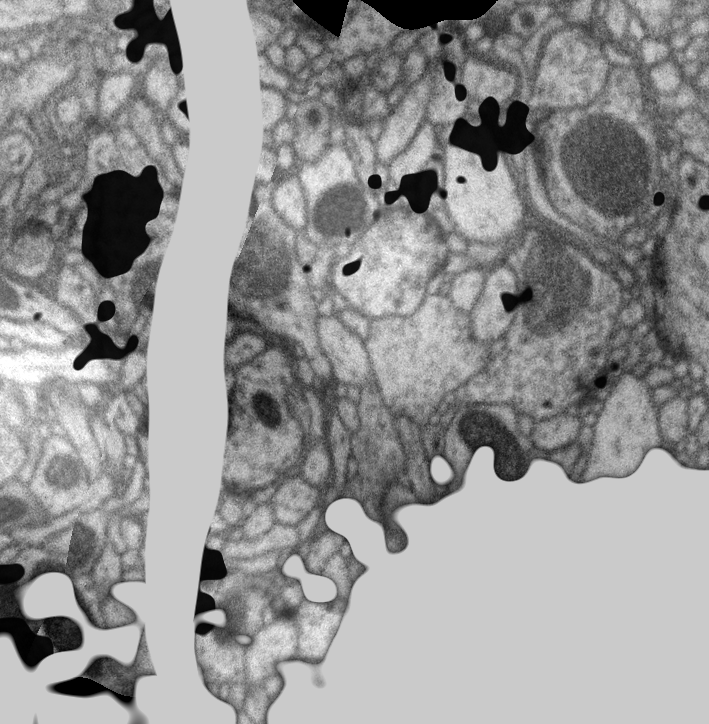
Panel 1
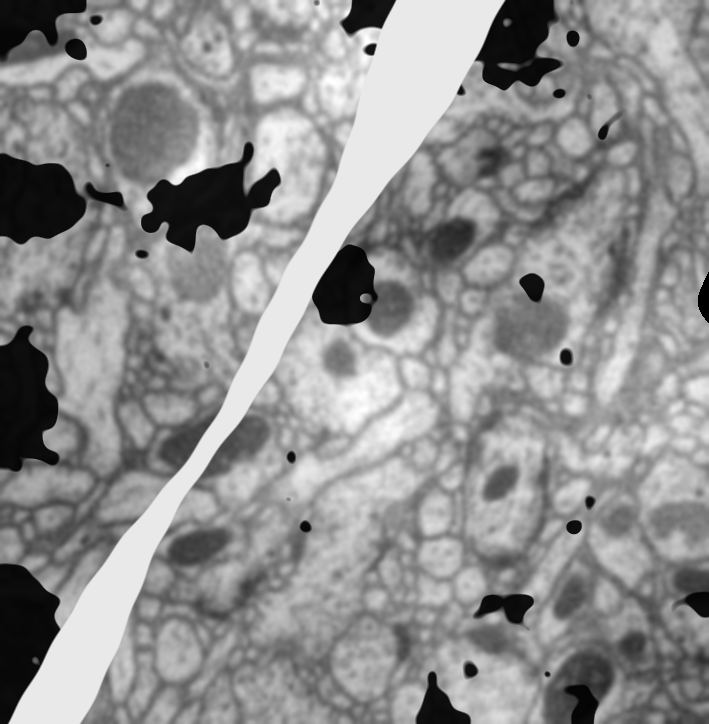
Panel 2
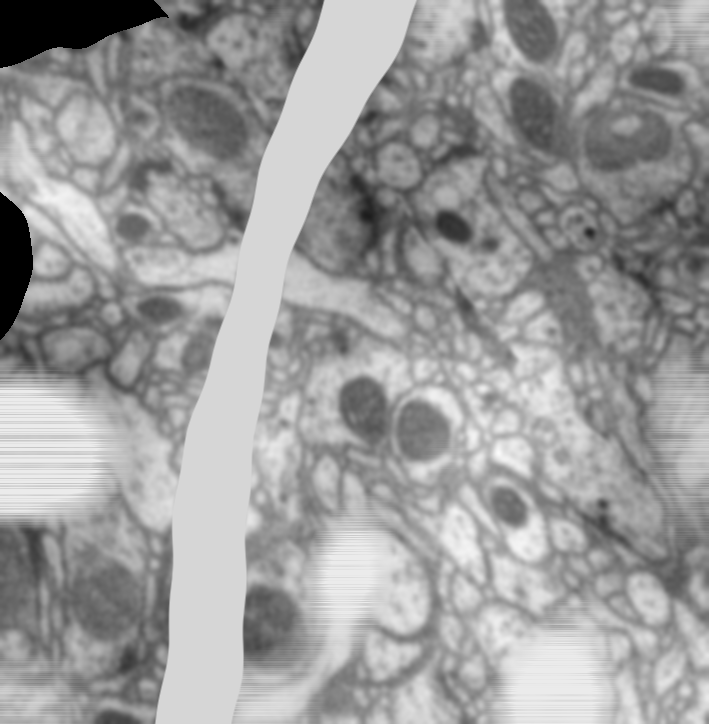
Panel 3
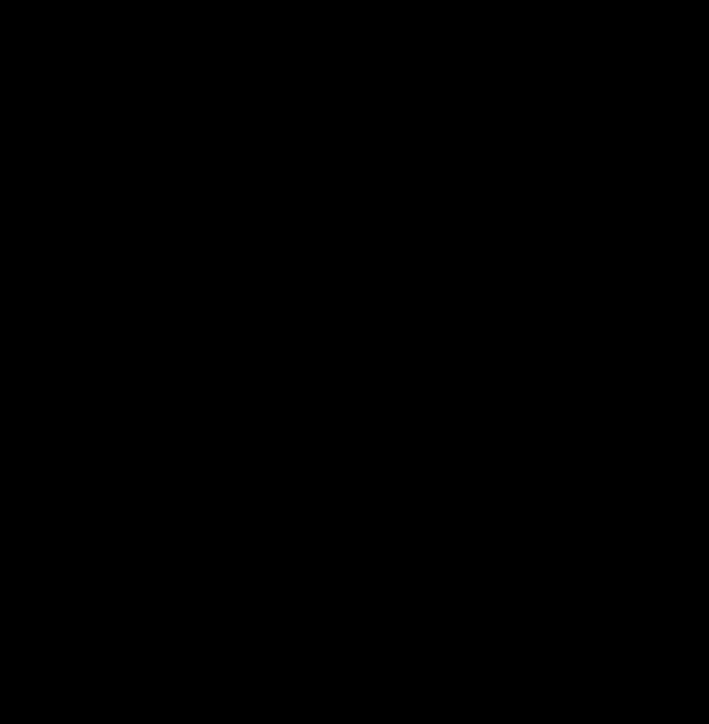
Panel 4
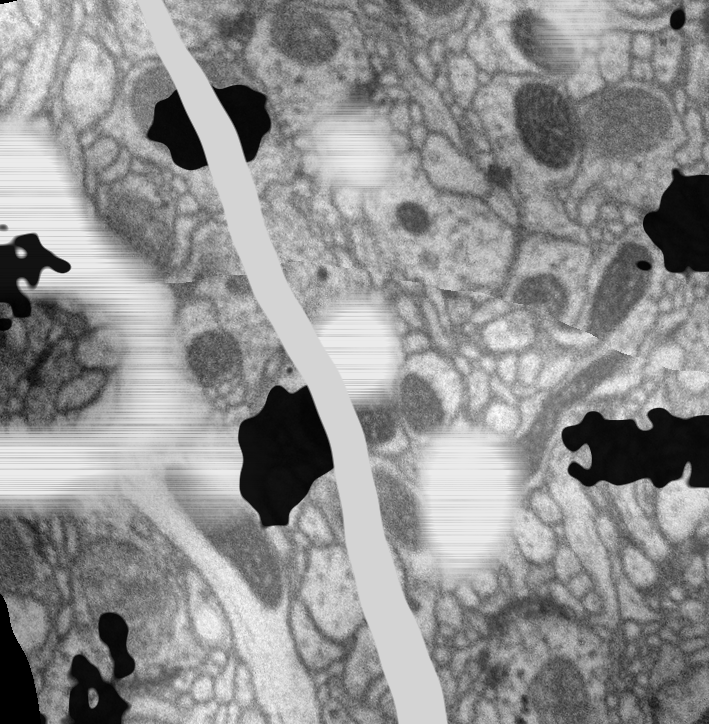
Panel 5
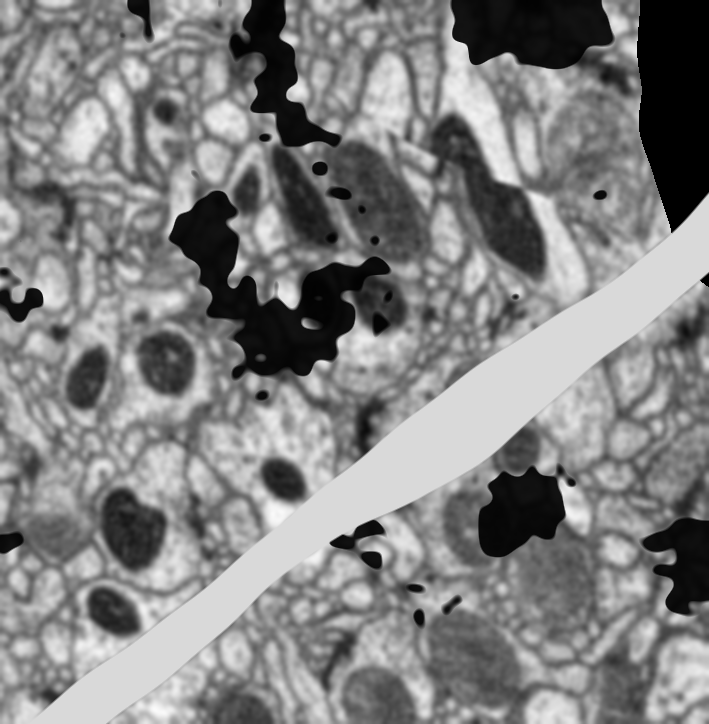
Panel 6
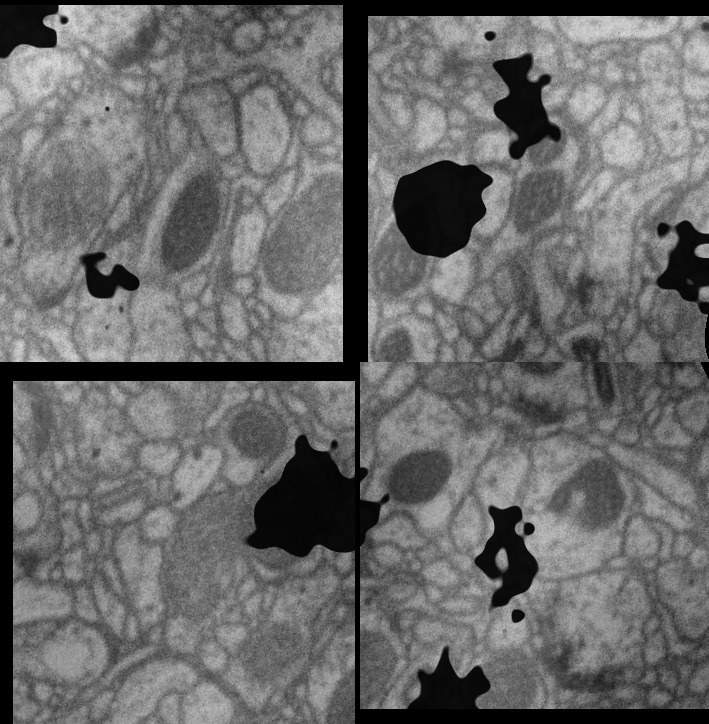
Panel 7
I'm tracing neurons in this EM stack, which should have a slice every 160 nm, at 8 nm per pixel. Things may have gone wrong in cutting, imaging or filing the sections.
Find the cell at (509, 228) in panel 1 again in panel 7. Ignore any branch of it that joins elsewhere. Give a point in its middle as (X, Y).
(264, 131)

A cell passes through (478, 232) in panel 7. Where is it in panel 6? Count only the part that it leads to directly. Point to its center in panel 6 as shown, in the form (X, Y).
(215, 159)

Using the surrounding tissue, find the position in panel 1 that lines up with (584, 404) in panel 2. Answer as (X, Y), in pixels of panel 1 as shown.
(111, 364)

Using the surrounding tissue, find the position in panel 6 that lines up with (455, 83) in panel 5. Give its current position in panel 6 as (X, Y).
(244, 630)

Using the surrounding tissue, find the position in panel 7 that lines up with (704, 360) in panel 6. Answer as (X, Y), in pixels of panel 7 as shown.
(28, 331)

